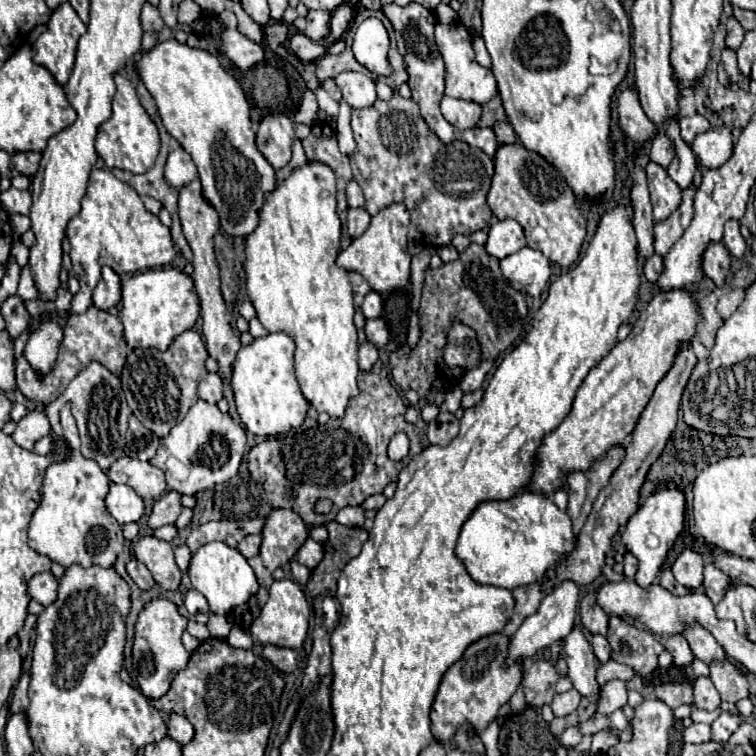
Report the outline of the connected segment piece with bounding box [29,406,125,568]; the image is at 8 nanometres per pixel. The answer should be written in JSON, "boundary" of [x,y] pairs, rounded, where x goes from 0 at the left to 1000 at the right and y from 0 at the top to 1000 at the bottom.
{"boundary":[[[91,537],[81,545],[83,579],[73,582],[73,595],[86,595],[89,608],[70,614],[60,624],[57,635],[57,664],[46,675],[38,693],[38,722],[62,735],[67,743],[91,751],[94,746],[136,749],[147,751],[155,741],[155,733],[163,728],[163,704],[160,693],[142,677],[139,653],[144,651],[142,627],[126,614],[126,608],[115,608],[104,598],[104,574],[99,563],[99,553],[91,545]]]}

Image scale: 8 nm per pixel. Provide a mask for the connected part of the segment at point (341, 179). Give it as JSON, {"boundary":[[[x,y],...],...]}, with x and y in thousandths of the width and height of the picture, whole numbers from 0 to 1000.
{"boundary":[[[419,159],[411,167],[411,177],[406,183],[401,183],[401,196],[403,196],[406,212],[422,212],[443,225],[443,230],[446,230],[446,278],[448,278],[448,288],[456,294],[459,275],[462,275],[459,265],[456,265],[456,249],[467,233],[464,233],[462,209],[456,204],[451,204],[446,196],[443,172],[433,161]]]}

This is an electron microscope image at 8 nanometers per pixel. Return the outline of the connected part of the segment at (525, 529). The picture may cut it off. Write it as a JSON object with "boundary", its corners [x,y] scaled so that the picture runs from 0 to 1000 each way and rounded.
{"boundary":[[[697,648],[673,661],[636,664],[615,688],[602,733],[631,772],[679,780],[718,762],[726,749],[758,730],[758,725],[761,714],[753,683],[721,653]]]}

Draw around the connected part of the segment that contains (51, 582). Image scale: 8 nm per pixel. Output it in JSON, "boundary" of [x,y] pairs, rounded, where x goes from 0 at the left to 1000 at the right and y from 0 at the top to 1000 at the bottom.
{"boundary":[[[67,757],[46,759],[36,770],[36,786],[57,802],[65,802],[75,791],[75,767]]]}

